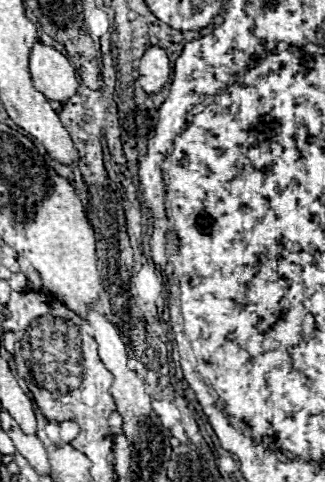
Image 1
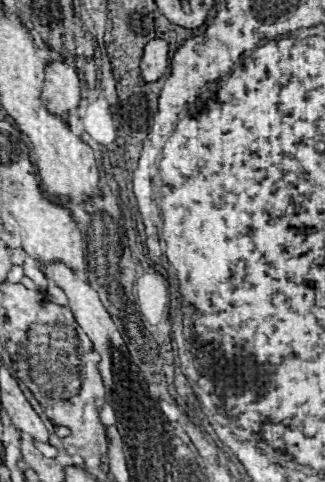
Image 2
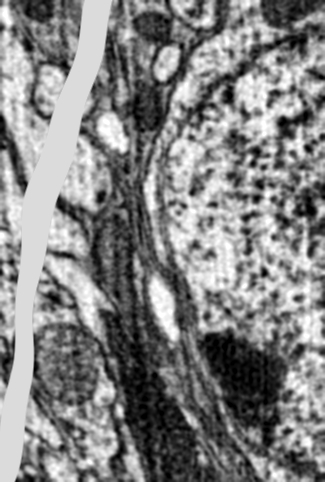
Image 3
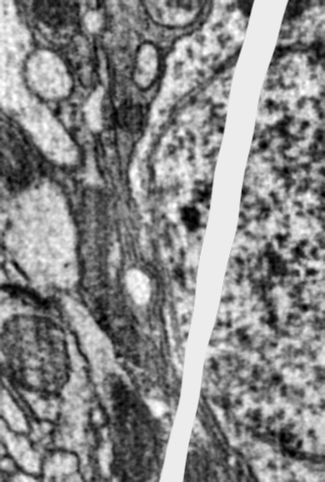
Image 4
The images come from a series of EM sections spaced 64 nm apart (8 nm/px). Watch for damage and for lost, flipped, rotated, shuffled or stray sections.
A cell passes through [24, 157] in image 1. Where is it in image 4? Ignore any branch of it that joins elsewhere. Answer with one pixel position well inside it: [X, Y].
[32, 219]

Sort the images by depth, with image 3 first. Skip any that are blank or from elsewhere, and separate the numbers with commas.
3, 2, 4, 1

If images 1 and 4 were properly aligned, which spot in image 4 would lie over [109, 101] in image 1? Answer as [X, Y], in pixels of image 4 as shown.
[103, 99]

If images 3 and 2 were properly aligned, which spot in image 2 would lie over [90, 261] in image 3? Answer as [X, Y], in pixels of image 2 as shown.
[80, 259]

